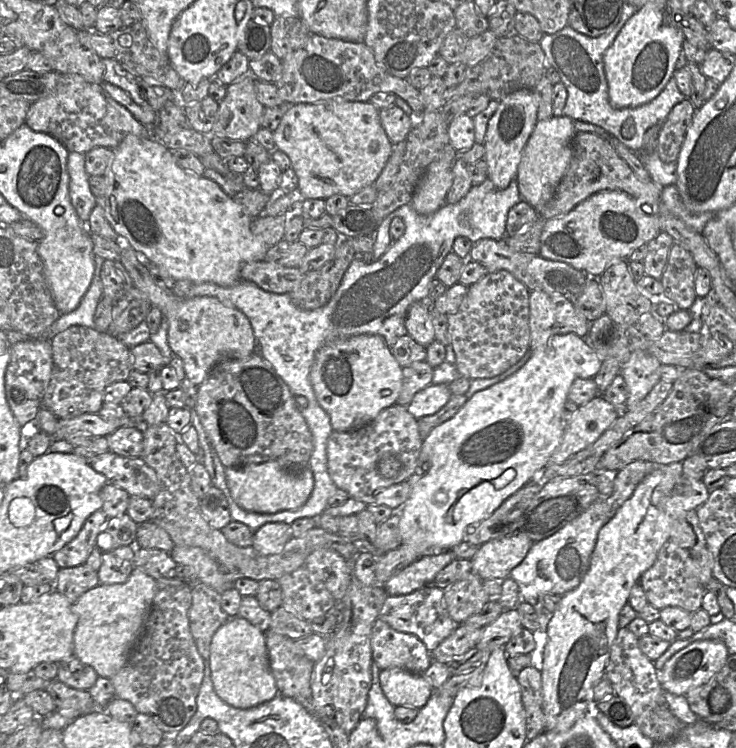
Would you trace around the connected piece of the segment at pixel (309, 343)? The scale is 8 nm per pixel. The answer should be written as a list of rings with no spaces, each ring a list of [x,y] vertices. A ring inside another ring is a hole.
[[[488,178],[486,179],[482,184],[480,185],[474,185],[468,192],[468,194],[462,198],[459,202],[454,204],[446,203],[444,206],[442,206],[438,211],[431,215],[421,215],[415,211],[415,209],[412,207],[411,204],[406,204],[401,207],[399,207],[397,210],[391,213],[391,218],[394,217],[400,217],[404,224],[405,224],[405,232],[399,238],[397,241],[393,242],[392,245],[389,247],[389,249],[374,263],[371,263],[372,256],[373,256],[373,247],[371,248],[371,255],[370,253],[366,254],[358,254],[355,253],[355,259],[352,261],[350,266],[348,267],[347,271],[345,272],[343,279],[341,281],[341,284],[339,288],[337,289],[334,296],[330,299],[330,301],[323,307],[315,309],[315,310],[303,310],[296,306],[294,302],[292,301],[289,294],[277,294],[265,291],[261,289],[259,286],[257,286],[255,283],[250,281],[240,281],[236,283],[233,286],[230,287],[223,287],[211,282],[204,282],[200,284],[193,284],[189,294],[185,298],[193,298],[197,296],[211,296],[215,297],[218,300],[220,300],[222,303],[224,303],[227,306],[236,308],[240,310],[245,316],[249,319],[254,335],[257,340],[258,344],[258,354],[260,354],[264,359],[266,359],[275,369],[275,371],[278,373],[278,375],[286,382],[286,384],[290,387],[293,395],[296,396],[305,396],[309,400],[309,406],[314,406],[315,400],[315,391],[311,382],[311,370],[315,363],[316,357],[318,352],[327,344],[331,344],[334,341],[342,341],[354,336],[360,336],[360,335],[378,335],[384,338],[387,345],[392,349],[392,347],[395,345],[398,339],[401,337],[408,335],[407,329],[405,327],[405,319],[407,316],[407,312],[410,308],[410,306],[416,302],[429,302],[429,289],[430,284],[434,278],[436,278],[436,273],[438,269],[441,267],[445,257],[452,252],[452,247],[454,240],[457,237],[467,237],[470,239],[473,243],[478,242],[482,239],[495,239],[495,240],[504,240],[507,236],[506,232],[506,221],[507,221],[507,215],[509,210],[516,205],[518,202],[520,202],[522,199],[520,197],[518,184],[515,180],[513,180],[510,185],[505,189],[497,189],[492,181]]]

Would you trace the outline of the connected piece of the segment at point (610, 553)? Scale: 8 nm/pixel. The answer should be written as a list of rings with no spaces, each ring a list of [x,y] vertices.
[[[680,463],[657,467],[636,486],[631,497],[600,529],[589,568],[580,585],[564,595],[546,629],[546,644],[542,660],[542,695],[546,731],[565,732],[588,712],[593,714],[593,689],[604,677],[612,645],[619,631],[619,615],[628,602],[632,588],[656,561],[660,549],[668,542],[675,520],[691,510],[697,510],[710,491],[702,481],[682,474]]]

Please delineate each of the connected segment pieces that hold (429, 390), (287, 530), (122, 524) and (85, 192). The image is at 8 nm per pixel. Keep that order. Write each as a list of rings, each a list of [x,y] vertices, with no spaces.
[[[431,383],[415,394],[407,409],[416,419],[420,419],[438,412],[451,396],[449,385]]]
[[[267,523],[255,531],[252,547],[263,556],[279,554],[292,538],[291,524]]]
[[[127,514],[109,518],[97,537],[97,547],[101,552],[110,552],[121,546],[134,545],[138,524]]]
[[[70,152],[67,159],[69,173],[69,196],[78,217],[86,222],[97,205],[89,185],[89,175],[85,170],[85,154]]]

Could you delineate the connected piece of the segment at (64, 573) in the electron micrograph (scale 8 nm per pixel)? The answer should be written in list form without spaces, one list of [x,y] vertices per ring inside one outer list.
[[[83,564],[60,569],[54,590],[64,595],[74,604],[84,593],[99,585],[98,573]]]

